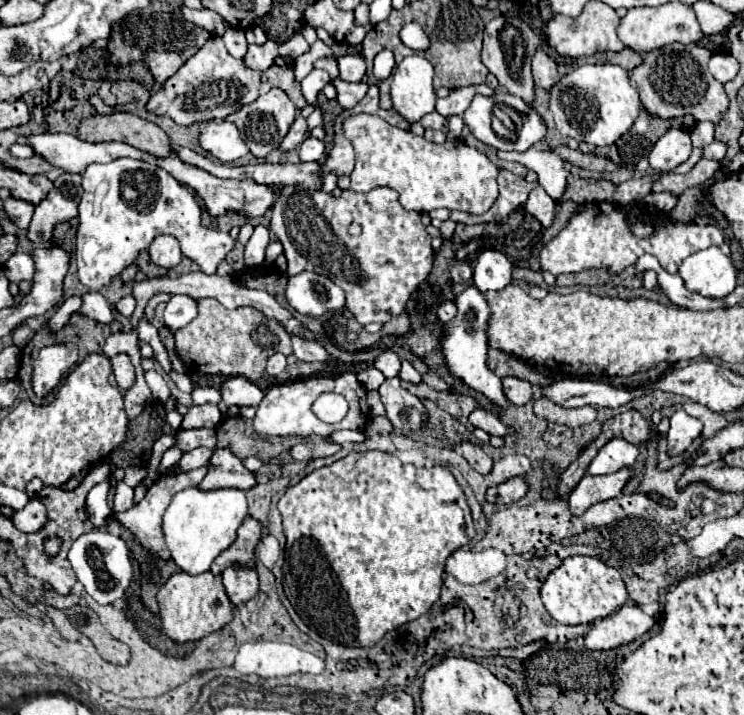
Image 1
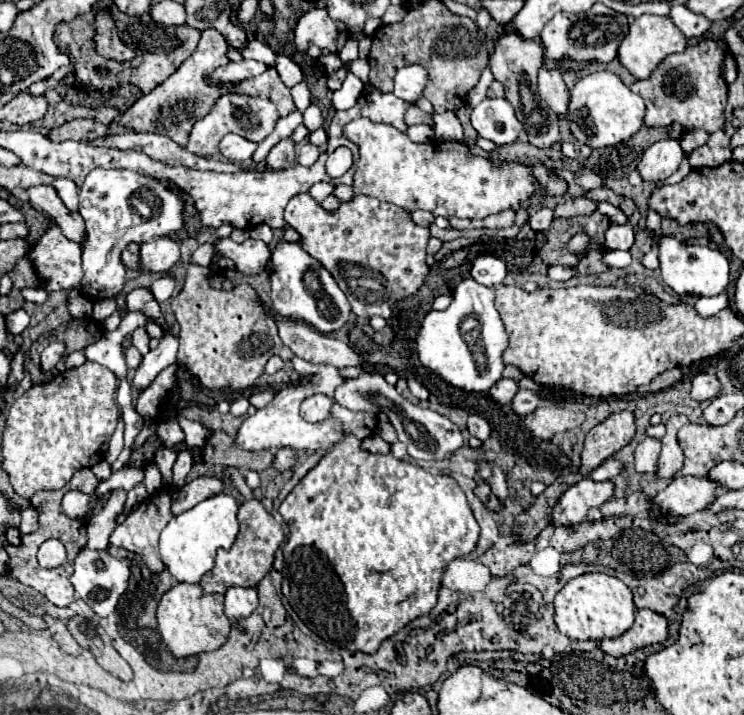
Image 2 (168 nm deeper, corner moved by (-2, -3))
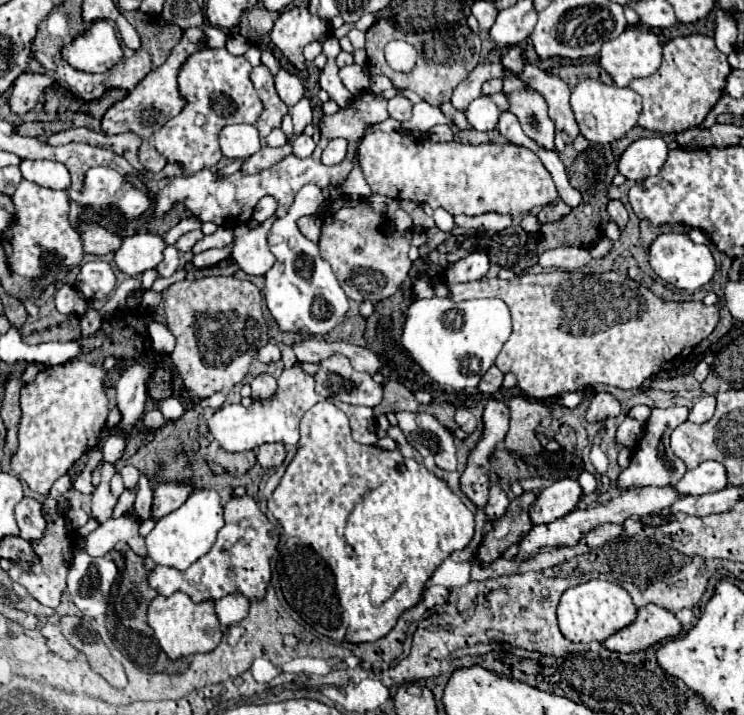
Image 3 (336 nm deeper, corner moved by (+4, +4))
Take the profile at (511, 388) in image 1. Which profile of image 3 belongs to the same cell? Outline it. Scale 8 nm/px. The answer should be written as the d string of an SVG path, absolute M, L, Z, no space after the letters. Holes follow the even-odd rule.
M493 365L493 367L489 367L489 371L481 377L481 381L479 381L479 391L491 395L491 393L495 393L495 391L501 389L501 383L503 383L503 373Z

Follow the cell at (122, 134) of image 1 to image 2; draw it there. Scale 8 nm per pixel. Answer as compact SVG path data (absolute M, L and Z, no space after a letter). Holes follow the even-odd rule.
M81 118L81 120L71 120L55 130L49 132L51 140L55 142L65 142L65 140L79 140L79 142L91 142L95 138L105 138L109 136L109 126L97 122L97 120L87 120L87 118Z

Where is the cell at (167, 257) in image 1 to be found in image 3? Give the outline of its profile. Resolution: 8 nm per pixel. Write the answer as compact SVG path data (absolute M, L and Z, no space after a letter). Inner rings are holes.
M135 233L123 237L121 247L115 251L115 265L119 271L135 277L147 269L155 269L163 257L165 243L159 235L153 233Z

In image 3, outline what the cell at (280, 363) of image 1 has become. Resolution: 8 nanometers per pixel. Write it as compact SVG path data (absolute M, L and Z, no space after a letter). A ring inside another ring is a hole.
M267 343L265 347L261 347L257 351L257 359L261 363L275 363L281 359L281 351L279 351L279 345L277 343Z

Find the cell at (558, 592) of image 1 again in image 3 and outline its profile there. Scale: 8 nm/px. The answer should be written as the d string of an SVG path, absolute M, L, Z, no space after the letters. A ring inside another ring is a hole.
M591 579L583 585L577 585L563 593L559 607L557 607L557 615L559 615L561 633L569 641L575 641L575 643L599 641L599 643L603 643L607 637L611 637L613 633L631 625L637 619L637 607L633 605L631 595L625 589L621 589L619 585L601 581L601 579Z

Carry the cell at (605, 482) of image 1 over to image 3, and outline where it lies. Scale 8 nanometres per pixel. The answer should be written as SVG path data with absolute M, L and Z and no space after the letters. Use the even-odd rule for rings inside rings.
M575 479L555 481L547 489L543 489L537 495L535 503L531 505L531 509L529 509L531 523L533 525L551 523L551 521L567 515L569 511L573 511L579 501L581 501L581 487Z

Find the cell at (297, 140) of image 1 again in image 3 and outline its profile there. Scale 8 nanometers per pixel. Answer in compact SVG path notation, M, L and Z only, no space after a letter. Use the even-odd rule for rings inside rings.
M289 143L283 145L283 147L277 147L277 149L263 147L261 151L251 155L249 159L245 159L245 163L241 165L241 173L243 175L259 173L263 169L269 169L269 165L275 165L277 161L281 161L281 157L287 157L287 155L291 155L291 145Z

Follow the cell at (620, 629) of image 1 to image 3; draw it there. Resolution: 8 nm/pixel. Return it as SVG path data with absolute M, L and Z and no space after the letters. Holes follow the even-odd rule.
M645 605L639 609L635 623L611 635L603 645L617 653L637 653L661 643L663 639L677 637L681 631L679 619L657 605Z

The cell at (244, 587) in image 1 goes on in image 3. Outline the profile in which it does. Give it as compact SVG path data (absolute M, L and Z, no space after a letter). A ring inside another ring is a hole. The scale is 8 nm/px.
M241 593L225 595L223 599L219 599L215 603L215 613L217 613L217 619L223 627L231 627L231 625L235 625L235 623L239 623L241 619L247 617L249 599L243 597Z

